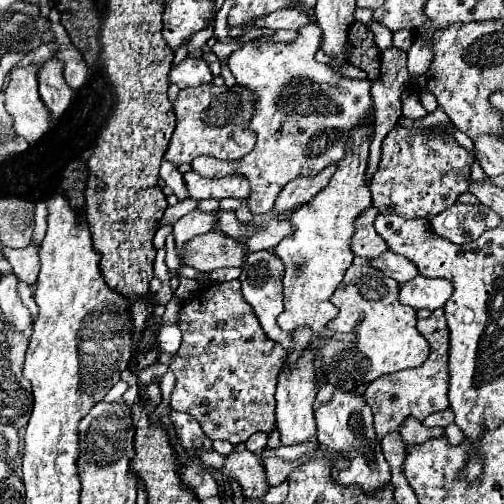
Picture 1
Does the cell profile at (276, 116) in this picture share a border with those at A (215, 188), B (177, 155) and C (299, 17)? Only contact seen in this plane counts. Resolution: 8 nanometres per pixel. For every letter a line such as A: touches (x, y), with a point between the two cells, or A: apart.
A: touches (226, 176)
B: touches (249, 126)
C: touches (306, 25)

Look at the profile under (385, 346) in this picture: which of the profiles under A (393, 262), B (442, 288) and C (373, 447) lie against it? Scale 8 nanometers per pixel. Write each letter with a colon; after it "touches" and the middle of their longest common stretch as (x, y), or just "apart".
A: touches (382, 272)
B: touches (403, 303)
C: touches (335, 393)

